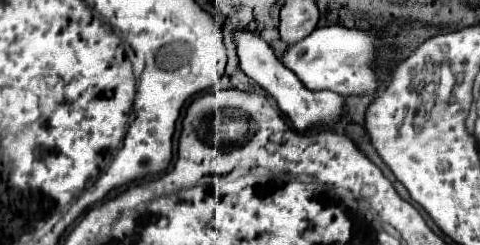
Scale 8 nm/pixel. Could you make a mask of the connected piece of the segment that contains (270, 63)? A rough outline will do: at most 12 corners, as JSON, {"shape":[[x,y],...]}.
{"shape":[[248,30],[236,32],[240,68],[298,132],[338,122],[346,100],[302,86]]}

